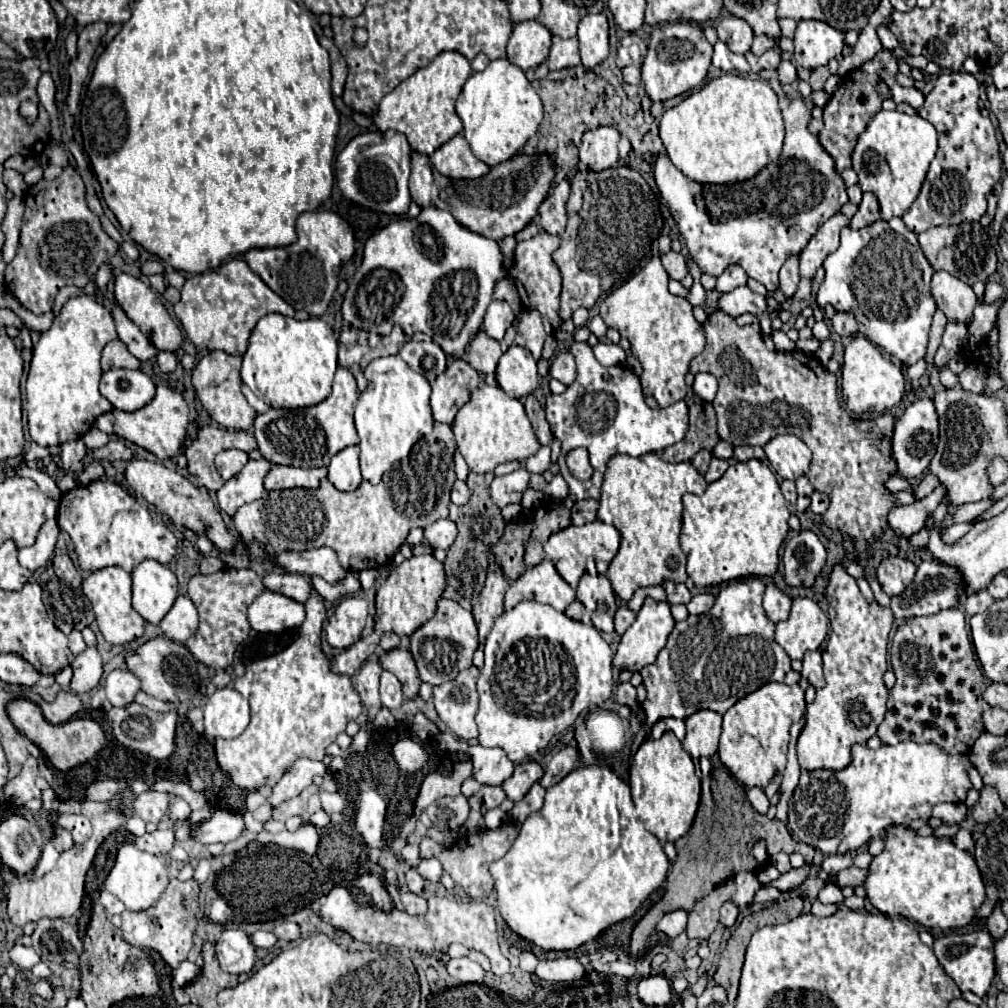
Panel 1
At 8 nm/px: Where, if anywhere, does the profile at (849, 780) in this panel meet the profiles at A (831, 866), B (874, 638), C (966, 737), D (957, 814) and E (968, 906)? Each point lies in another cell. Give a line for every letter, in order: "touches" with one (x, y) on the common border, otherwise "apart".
A: touches (838, 853)
B: touches (832, 769)
C: touches (927, 742)
D: touches (944, 802)
E: touches (894, 825)

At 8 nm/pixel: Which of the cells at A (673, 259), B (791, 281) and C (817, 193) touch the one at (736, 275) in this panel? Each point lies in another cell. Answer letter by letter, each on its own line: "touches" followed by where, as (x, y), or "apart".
A: apart
B: apart
C: touches (739, 265)

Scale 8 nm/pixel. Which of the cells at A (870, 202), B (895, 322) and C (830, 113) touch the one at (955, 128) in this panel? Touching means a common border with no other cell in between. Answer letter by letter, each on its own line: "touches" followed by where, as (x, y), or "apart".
A: apart
B: touches (908, 227)
C: touches (911, 105)

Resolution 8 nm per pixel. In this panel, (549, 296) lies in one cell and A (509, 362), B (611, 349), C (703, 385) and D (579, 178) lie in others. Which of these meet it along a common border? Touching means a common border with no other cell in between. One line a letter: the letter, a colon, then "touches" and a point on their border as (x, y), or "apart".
A: apart
B: apart
C: apart
D: touches (561, 278)

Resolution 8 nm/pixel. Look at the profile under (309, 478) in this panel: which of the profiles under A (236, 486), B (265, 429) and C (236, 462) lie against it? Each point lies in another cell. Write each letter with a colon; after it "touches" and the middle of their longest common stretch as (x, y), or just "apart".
A: touches (264, 477)
B: touches (298, 466)
C: apart

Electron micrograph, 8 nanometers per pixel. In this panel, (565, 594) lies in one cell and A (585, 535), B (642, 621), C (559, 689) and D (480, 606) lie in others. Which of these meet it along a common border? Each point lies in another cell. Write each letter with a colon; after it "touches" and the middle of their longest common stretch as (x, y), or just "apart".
A: touches (560, 573)
B: apart
C: touches (536, 601)
D: touches (504, 596)

